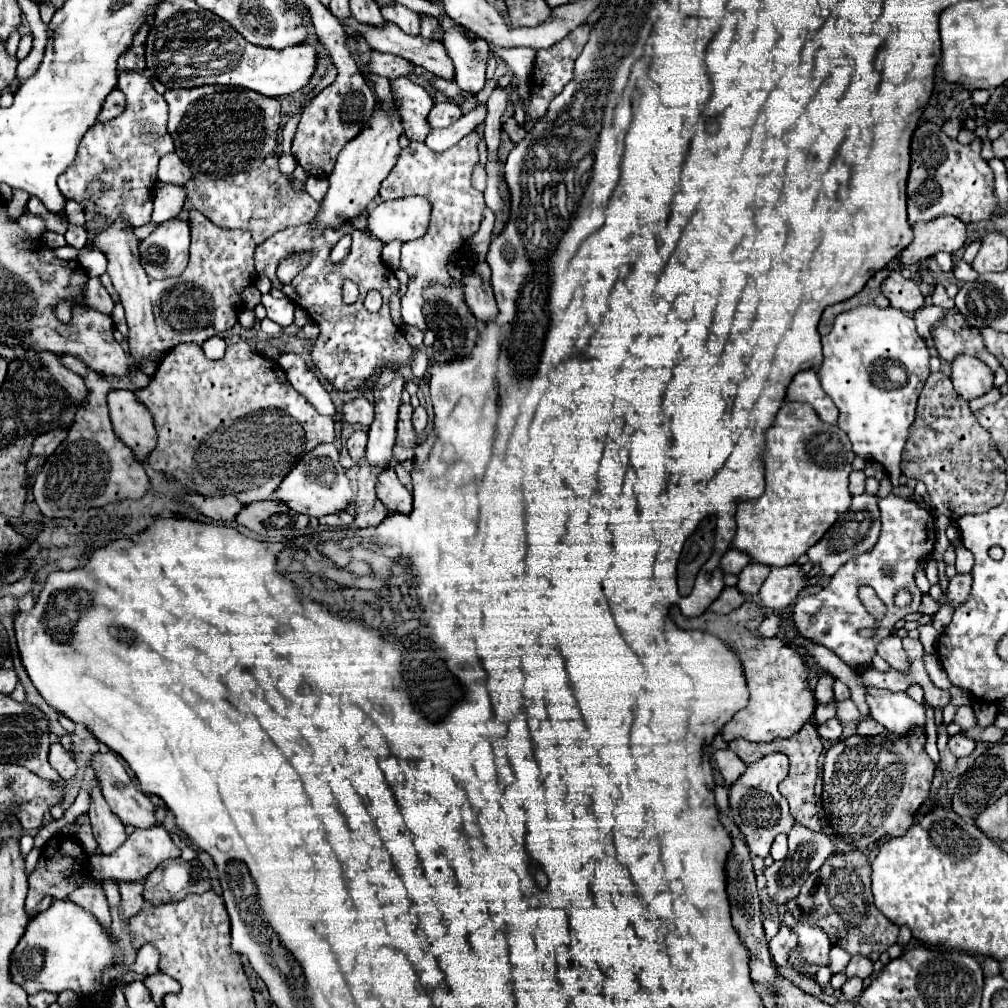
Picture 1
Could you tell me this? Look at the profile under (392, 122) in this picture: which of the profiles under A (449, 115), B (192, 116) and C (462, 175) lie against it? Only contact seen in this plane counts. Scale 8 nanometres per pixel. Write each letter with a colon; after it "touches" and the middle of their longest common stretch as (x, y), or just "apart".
A: apart
B: touches (316, 213)
C: touches (389, 172)

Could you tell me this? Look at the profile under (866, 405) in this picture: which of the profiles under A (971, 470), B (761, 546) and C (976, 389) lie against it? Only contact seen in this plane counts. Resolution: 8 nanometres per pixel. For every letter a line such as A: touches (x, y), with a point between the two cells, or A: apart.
A: touches (911, 424)
B: touches (847, 437)
C: apart

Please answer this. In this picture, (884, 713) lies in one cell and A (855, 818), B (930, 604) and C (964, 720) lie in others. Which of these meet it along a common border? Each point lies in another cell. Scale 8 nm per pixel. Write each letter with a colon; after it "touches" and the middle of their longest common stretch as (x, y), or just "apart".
A: touches (903, 734)
B: apart
C: apart

